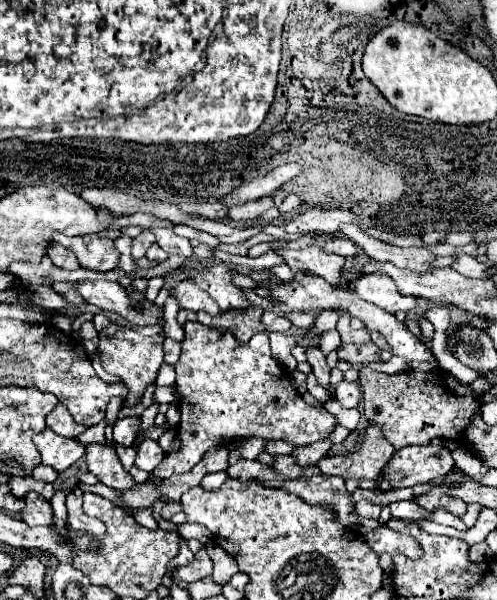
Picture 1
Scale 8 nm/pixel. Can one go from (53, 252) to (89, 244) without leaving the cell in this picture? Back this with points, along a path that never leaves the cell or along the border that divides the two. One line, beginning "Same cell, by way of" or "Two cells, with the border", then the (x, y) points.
Two cells, with the border (53, 242), (59, 243), (60, 245), (63, 245), (64, 247), (70, 249), (70, 251), (72, 251), (72, 253), (76, 255), (79, 267)

